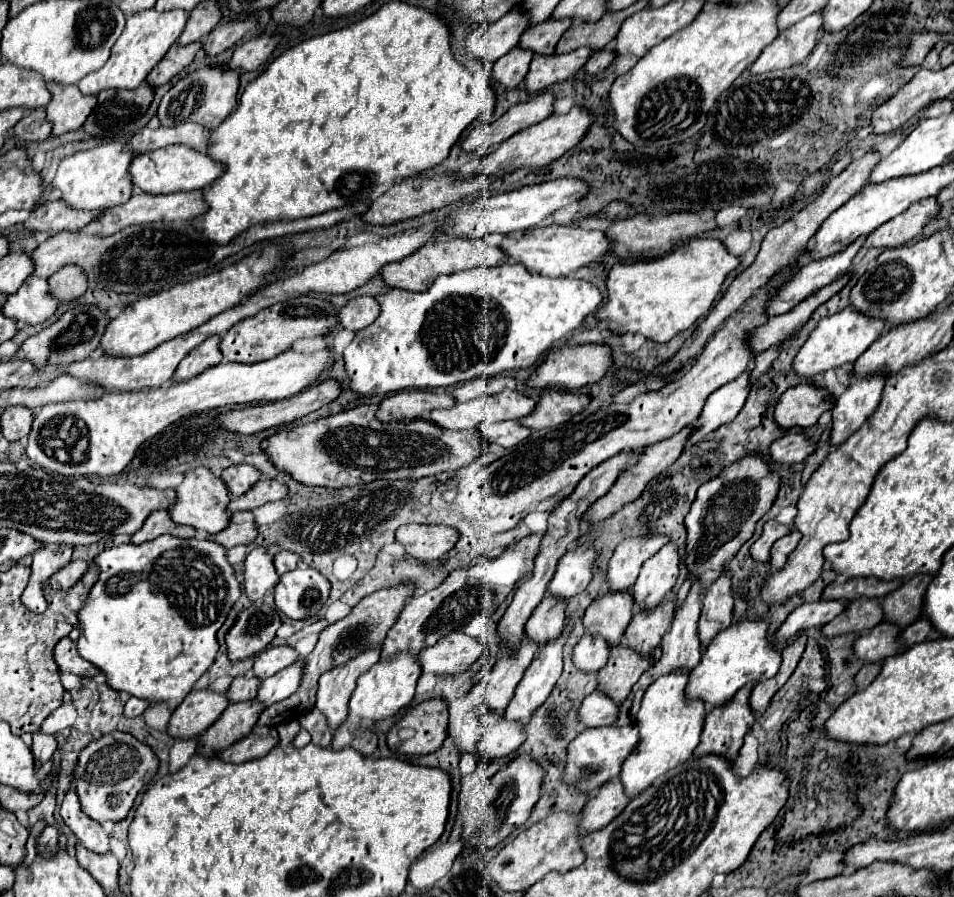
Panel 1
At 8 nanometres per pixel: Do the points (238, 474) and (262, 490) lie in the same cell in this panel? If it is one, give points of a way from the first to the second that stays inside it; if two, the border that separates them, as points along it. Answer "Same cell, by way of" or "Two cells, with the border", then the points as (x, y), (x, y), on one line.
Two cells, with the border (232, 496), (237, 498), (244, 495), (261, 479)

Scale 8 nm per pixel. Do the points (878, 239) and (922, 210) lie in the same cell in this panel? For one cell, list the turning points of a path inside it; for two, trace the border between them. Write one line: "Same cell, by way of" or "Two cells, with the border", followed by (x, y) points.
Same cell, by way of (887, 240)

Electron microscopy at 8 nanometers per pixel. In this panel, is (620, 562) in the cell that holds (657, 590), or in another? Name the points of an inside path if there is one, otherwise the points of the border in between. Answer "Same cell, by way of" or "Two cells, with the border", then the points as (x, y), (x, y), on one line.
Two cells, with the border (630, 589), (635, 584), (641, 567), (655, 553), (658, 553), (659, 549), (663, 548), (663, 545), (670, 542)

